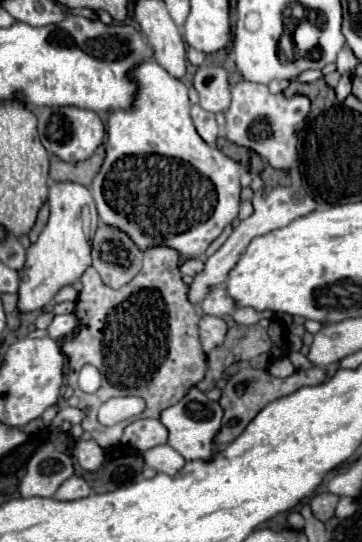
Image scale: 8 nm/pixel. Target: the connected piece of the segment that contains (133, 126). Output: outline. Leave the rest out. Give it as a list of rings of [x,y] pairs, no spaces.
[[[145,60],[137,68],[129,70],[129,78],[137,84],[137,94],[129,110],[111,112],[107,120],[107,156],[91,184],[91,194],[99,218],[101,222],[127,232],[143,250],[149,246],[165,244],[179,250],[181,258],[201,256],[207,246],[223,232],[223,228],[235,220],[239,212],[241,166],[201,140],[191,122],[187,86],[181,80],[171,78],[153,60]]]

